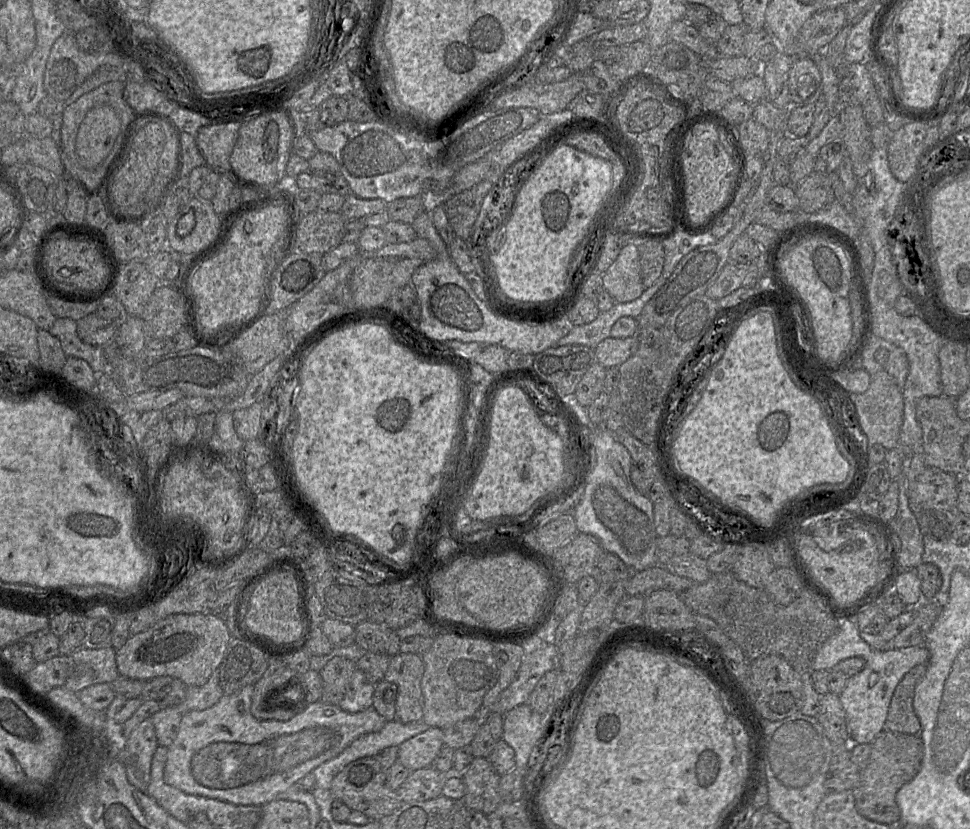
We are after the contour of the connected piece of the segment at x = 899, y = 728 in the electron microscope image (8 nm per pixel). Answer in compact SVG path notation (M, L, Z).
M927 664L913 667L895 688L888 709L884 730L910 735L920 735L921 724L914 712L913 699L915 687L923 678Z

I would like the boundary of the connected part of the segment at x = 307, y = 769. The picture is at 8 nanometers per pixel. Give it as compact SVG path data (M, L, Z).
M247 685L233 694L224 695L215 705L208 709L203 711L190 711L182 715L178 734L172 744L168 747L167 760L164 768L165 783L189 795L216 799L234 805L263 806L276 799L277 794L287 790L306 774L312 772L316 767L339 755L355 739L364 734L381 730L387 722L381 715L379 715L373 706L356 713L348 713L342 710L339 705L327 704L321 700L305 704L305 708L299 712L295 711L294 716L286 721L258 720L250 711L253 692L254 686Z

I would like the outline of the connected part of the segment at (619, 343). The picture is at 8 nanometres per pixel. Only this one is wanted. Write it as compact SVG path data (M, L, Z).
M632 335L626 338L608 337L602 340L594 349L596 361L606 368L619 367L638 348L638 338Z

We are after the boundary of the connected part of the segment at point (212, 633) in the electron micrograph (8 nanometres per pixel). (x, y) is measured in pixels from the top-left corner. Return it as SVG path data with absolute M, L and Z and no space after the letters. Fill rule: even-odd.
M216 613L172 614L162 620L156 621L154 625L149 629L142 631L140 633L137 633L135 635L131 635L127 639L126 643L120 649L116 650L117 669L120 676L123 676L129 679L148 681L156 677L170 676L170 677L179 679L187 687L202 686L208 681L211 674L221 665L224 659L224 656L226 654L226 651L228 649L228 644L230 643L231 640L232 640L232 634L224 618L222 616L217 615Z

